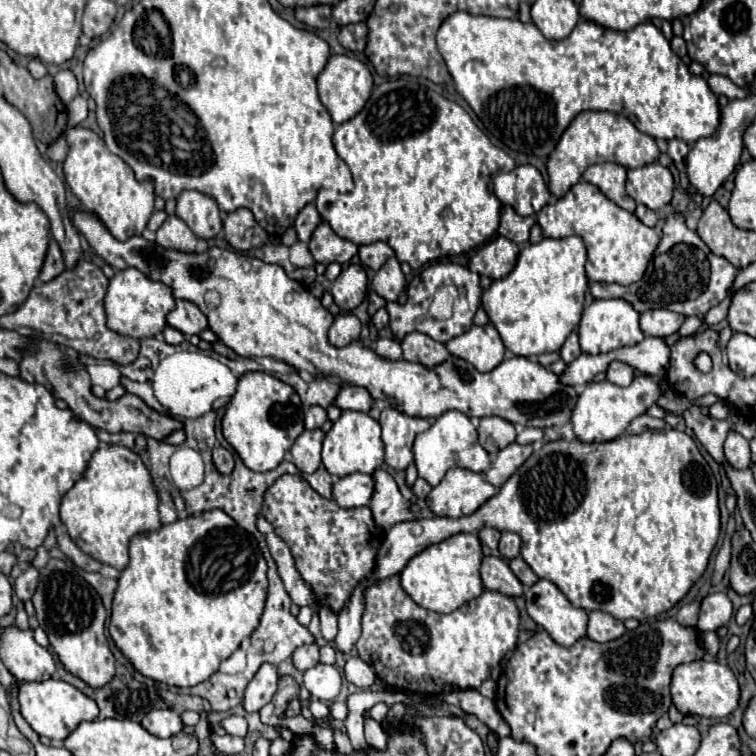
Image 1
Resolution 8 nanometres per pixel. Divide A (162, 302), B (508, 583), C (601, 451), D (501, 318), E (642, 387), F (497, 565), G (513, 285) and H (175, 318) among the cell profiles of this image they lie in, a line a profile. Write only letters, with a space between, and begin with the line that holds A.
A
B F
C
D G
E
H

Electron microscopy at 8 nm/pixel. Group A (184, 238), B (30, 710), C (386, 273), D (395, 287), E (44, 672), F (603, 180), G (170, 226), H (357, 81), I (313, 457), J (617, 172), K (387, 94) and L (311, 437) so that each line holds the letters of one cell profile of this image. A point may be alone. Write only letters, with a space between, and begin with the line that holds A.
A G
B
C D
E
F J
H
I L
K

